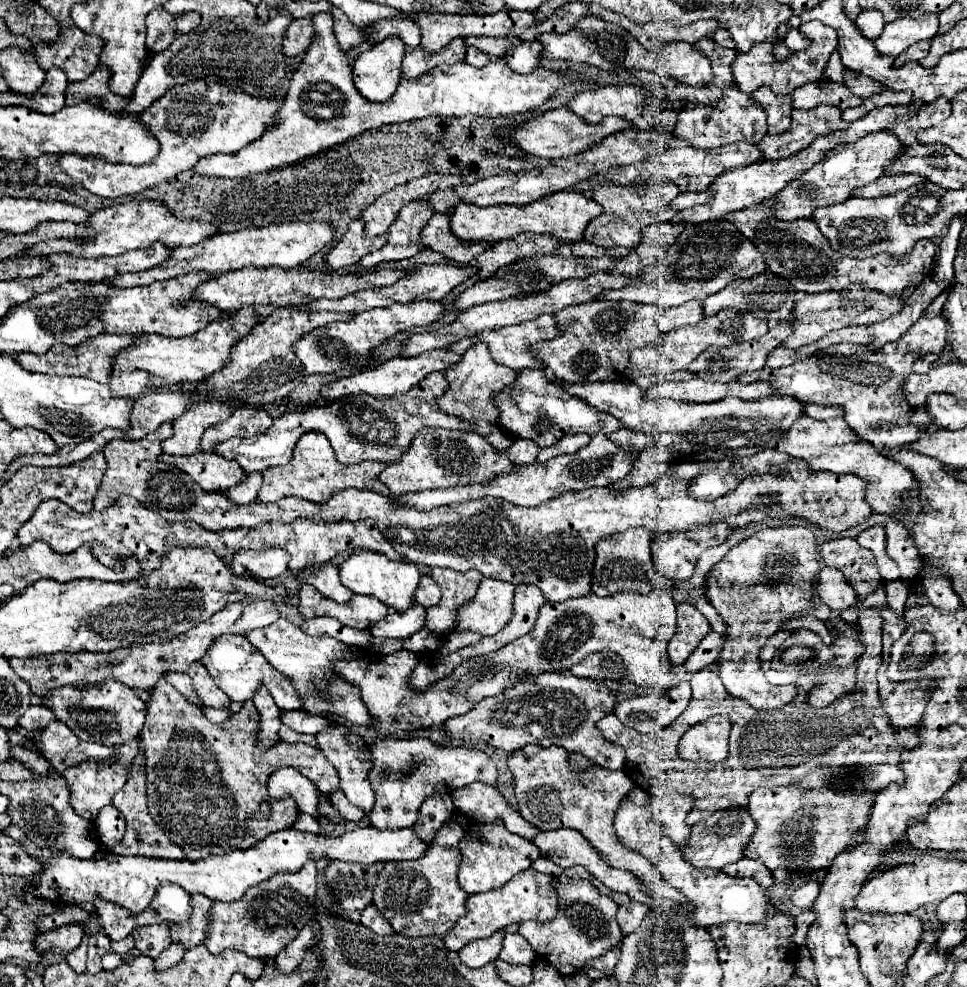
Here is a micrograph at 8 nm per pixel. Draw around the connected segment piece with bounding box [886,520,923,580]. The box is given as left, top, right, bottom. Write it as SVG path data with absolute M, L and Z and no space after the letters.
M896 520L886 522L886 554L898 564L902 580L912 580L922 570L923 560L916 546L902 540L902 524Z

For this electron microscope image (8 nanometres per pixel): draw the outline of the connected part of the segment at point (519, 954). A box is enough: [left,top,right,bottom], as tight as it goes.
[498,932,536,964]

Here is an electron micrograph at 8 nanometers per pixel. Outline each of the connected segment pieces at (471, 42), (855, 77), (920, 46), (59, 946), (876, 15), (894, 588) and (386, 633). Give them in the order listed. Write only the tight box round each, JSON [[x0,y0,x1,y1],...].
[[466,36,522,58],[844,72,880,98],[896,40,930,66],[36,924,84,952],[856,8,884,40],[886,580,908,614],[370,604,426,638]]

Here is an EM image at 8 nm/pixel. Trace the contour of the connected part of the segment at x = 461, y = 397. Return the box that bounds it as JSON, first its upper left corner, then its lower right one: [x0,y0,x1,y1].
[436,344,516,436]

